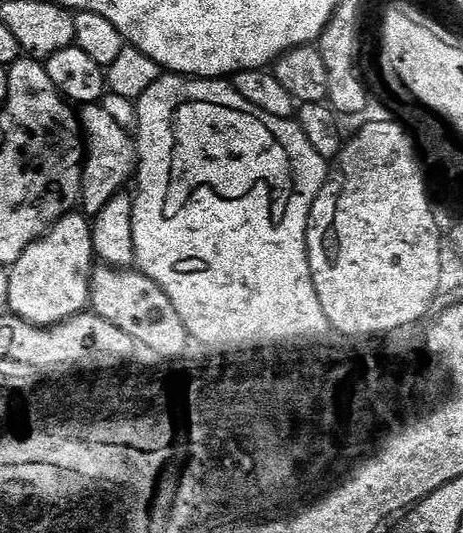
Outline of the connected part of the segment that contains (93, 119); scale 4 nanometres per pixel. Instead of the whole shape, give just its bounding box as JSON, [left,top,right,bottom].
[78,103,141,218]

